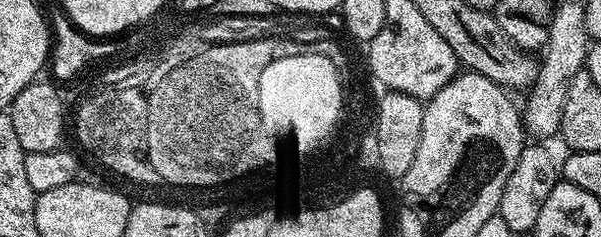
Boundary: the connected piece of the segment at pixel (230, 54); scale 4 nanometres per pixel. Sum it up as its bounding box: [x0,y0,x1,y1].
[150,37,295,184]

